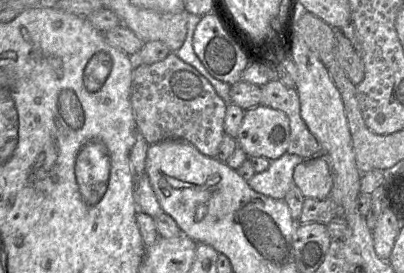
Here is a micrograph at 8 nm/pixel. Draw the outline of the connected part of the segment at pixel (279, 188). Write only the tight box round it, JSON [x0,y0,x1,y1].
[248,152,303,199]

